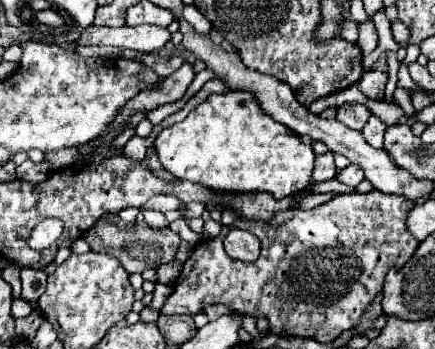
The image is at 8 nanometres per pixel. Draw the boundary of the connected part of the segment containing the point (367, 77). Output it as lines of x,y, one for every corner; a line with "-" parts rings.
370,70
363,72
357,84
365,96
374,100
382,100
384,99
387,81
388,76
386,73

